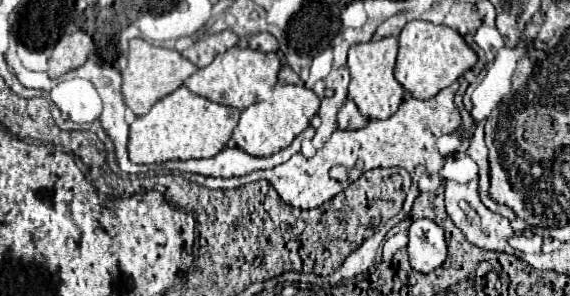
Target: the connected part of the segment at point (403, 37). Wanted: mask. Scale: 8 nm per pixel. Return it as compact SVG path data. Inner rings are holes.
M425 20L407 22L399 34L399 54L395 64L395 80L417 100L429 100L439 90L453 84L477 64L475 52L465 44L463 36L447 26L437 26Z

